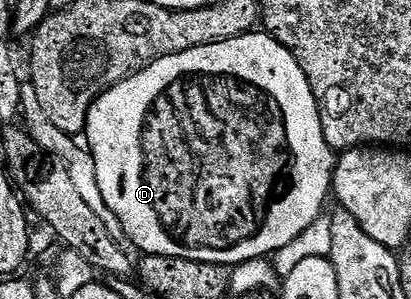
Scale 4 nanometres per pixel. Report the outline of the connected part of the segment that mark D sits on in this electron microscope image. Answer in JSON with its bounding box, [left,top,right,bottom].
[84,30,335,266]

